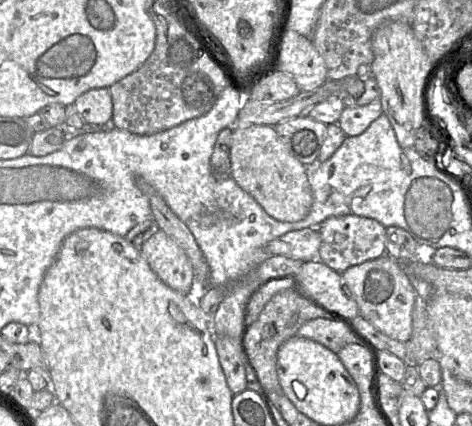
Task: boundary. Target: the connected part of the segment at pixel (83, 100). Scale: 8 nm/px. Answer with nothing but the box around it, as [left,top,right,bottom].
[73,88,113,126]

